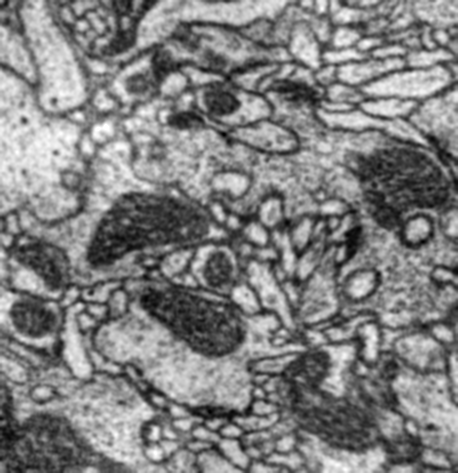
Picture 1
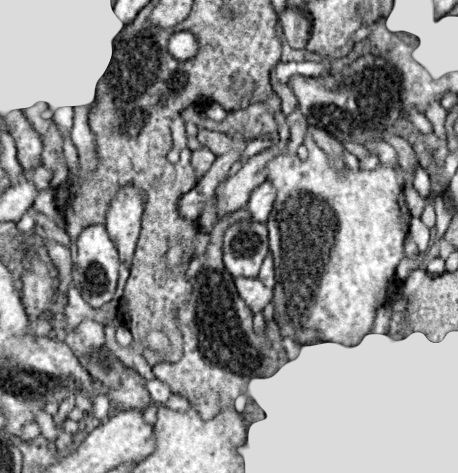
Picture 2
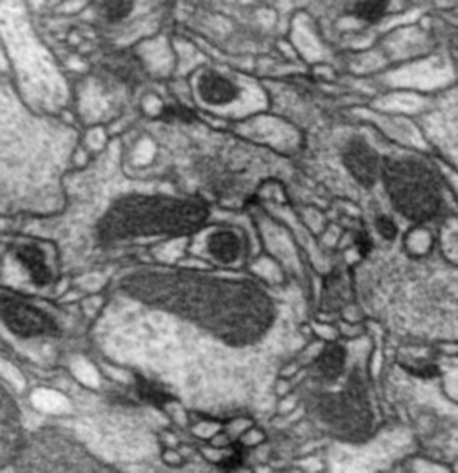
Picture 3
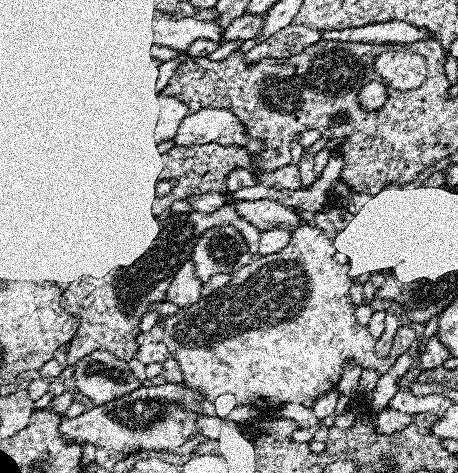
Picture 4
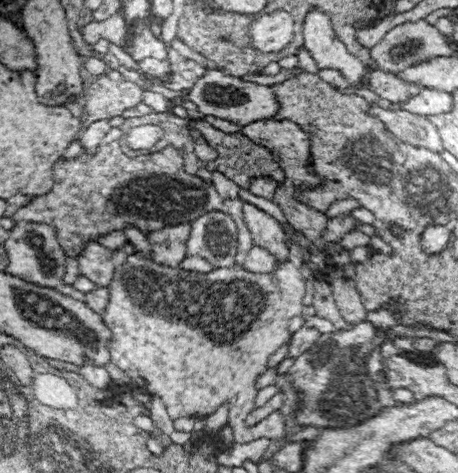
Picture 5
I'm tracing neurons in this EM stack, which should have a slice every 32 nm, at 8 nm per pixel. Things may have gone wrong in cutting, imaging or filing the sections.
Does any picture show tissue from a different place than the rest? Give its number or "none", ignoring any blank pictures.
none

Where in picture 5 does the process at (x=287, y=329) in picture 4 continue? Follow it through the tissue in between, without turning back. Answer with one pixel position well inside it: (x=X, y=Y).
(x=202, y=343)

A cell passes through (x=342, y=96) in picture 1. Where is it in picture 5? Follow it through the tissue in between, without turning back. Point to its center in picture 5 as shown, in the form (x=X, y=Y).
(x=389, y=87)

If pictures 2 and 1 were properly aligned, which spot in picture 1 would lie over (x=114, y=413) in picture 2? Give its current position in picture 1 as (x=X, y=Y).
(x=85, y=75)

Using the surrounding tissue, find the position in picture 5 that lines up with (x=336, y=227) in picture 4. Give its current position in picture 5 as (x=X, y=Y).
(x=314, y=298)

